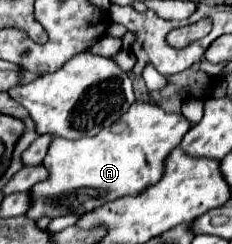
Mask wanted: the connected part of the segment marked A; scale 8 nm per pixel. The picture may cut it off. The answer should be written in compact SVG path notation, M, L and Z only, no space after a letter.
M136 101L124 115L114 125L100 131L94 137L84 137L80 141L68 141L56 137L48 153L44 157L44 167L48 169L48 179L42 183L36 183L30 189L30 211L26 211L26 217L32 221L38 221L42 217L60 217L60 215L82 215L86 211L92 211L116 197L124 195L138 195L150 185L154 185L162 173L164 173L164 159L166 155L178 147L186 131L190 129L190 123L186 121L184 115L174 115L174 113L164 113L158 105Z

